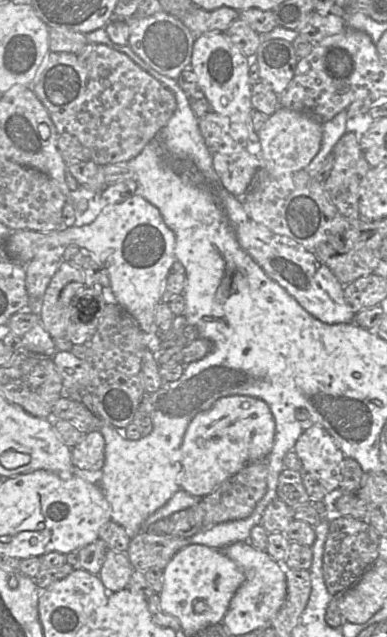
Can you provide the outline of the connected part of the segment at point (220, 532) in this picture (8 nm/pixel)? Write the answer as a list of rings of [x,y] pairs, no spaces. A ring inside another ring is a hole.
[[[268,465],[267,490],[257,503],[250,516],[233,521],[221,522],[201,530],[188,538],[189,544],[199,544],[210,548],[222,549],[236,542],[249,541],[250,531],[260,524],[264,510],[277,498],[277,484],[273,485],[274,465]]]

